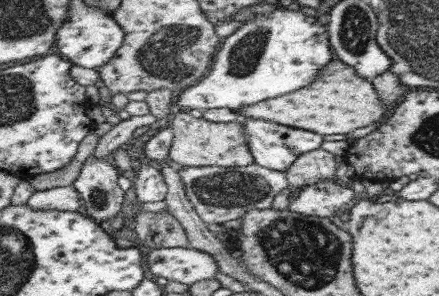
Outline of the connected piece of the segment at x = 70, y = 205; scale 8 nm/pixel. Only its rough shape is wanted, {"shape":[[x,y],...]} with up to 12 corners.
{"shape":[[73,186],[37,190],[27,203],[38,210],[76,212],[83,205]]}

